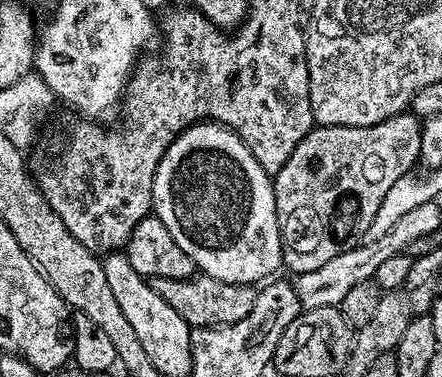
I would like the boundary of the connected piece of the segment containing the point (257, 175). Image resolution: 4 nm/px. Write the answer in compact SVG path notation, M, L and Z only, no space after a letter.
M197 123L173 137L162 155L154 171L152 213L174 235L174 243L190 255L203 276L222 279L222 283L255 286L256 281L271 278L284 260L272 183L273 178L254 159L239 135L223 125Z

